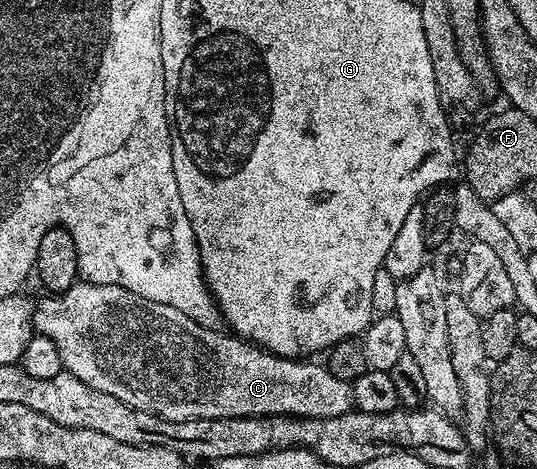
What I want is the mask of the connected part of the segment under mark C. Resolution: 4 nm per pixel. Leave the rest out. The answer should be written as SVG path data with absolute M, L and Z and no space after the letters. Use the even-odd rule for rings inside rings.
M79 281L61 297L45 298L33 308L32 327L60 349L65 370L130 407L150 411L173 423L192 419L239 419L253 415L327 419L340 417L354 407L353 386L340 381L340 377L332 377L321 362L284 359L233 333L217 335L213 326L198 326L197 321L180 313L180 309L160 301L148 301L123 287Z

